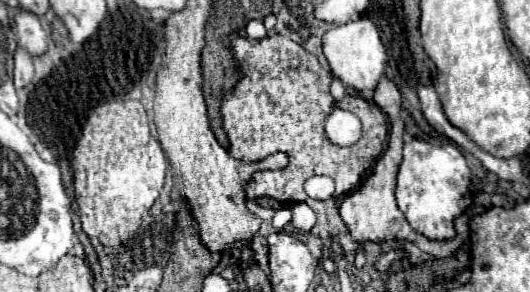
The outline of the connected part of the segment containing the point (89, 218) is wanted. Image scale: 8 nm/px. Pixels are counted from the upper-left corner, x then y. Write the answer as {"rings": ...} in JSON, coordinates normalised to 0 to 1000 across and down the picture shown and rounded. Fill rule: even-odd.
{"rings":[[[217,342],[187,356],[168,390],[138,514],[134,568],[160,801],[183,815],[194,842],[225,842],[258,795],[270,733],[300,678],[315,548],[281,452],[270,356],[262,342]]]}

